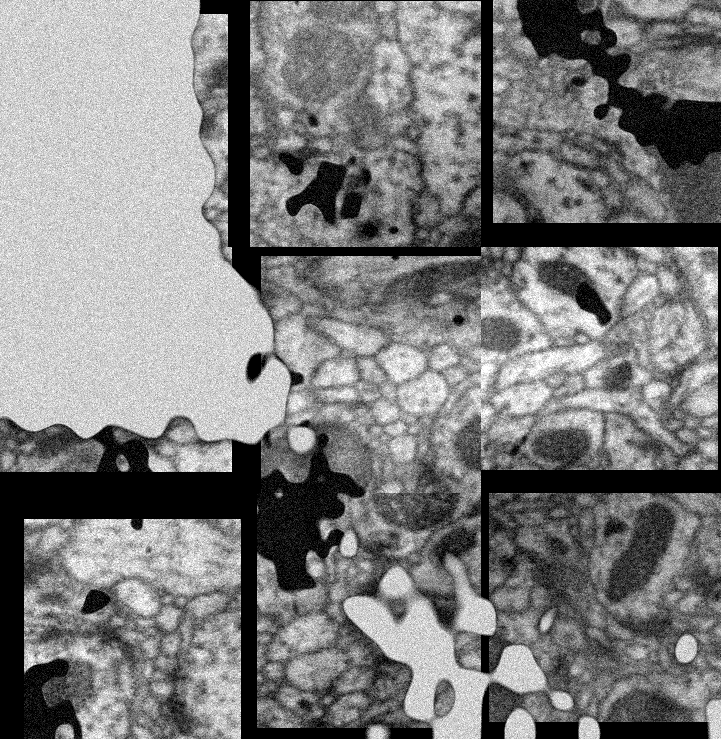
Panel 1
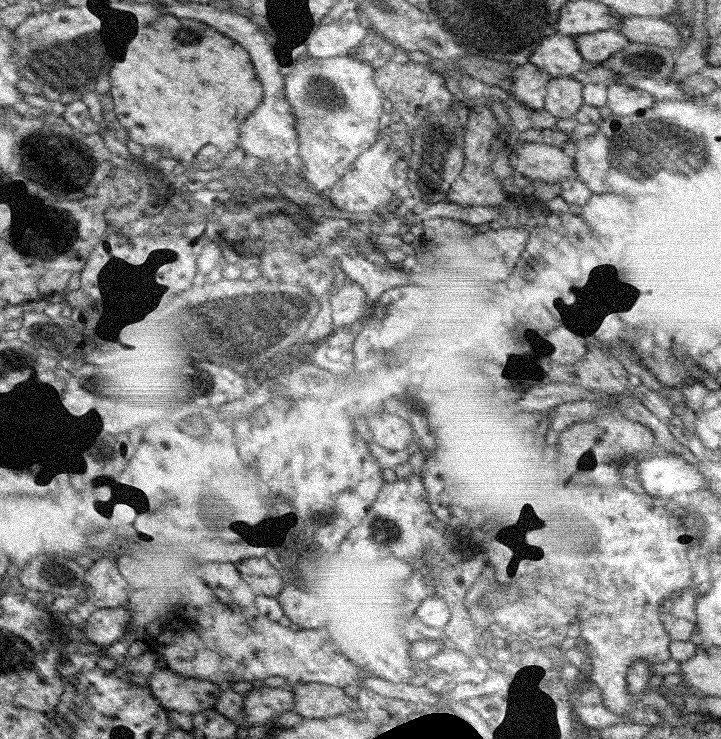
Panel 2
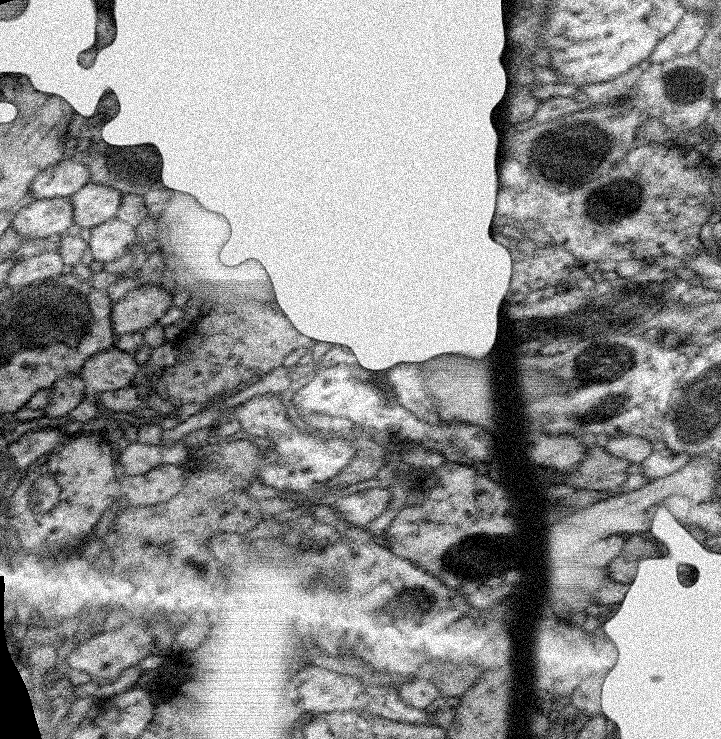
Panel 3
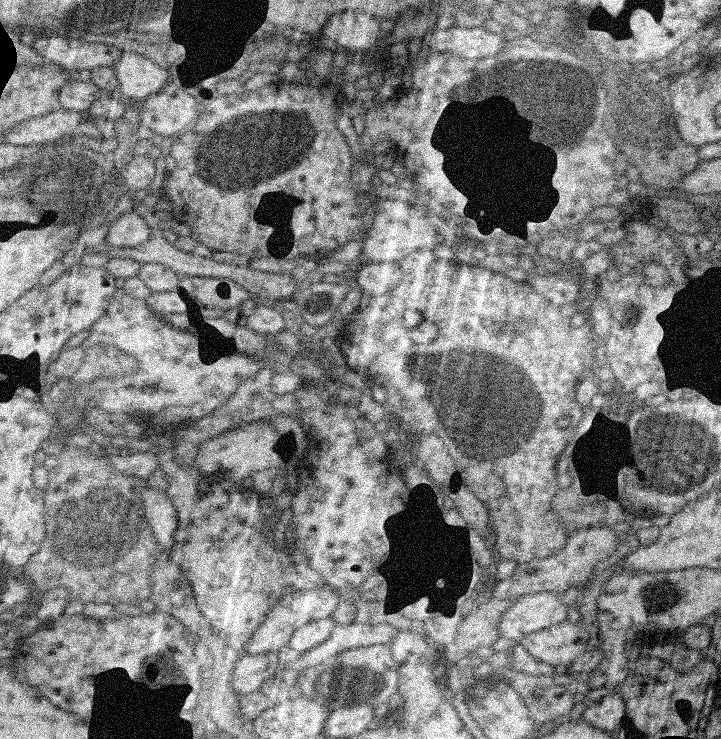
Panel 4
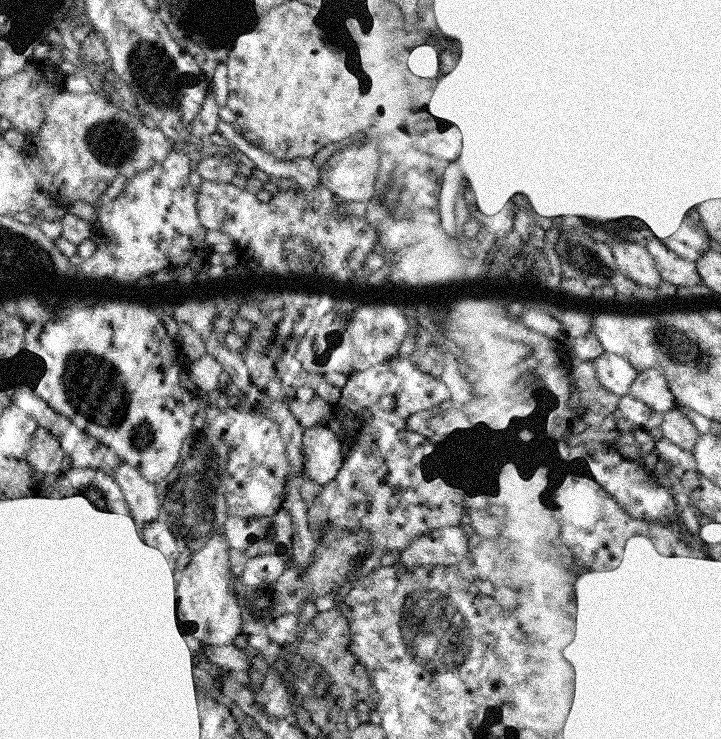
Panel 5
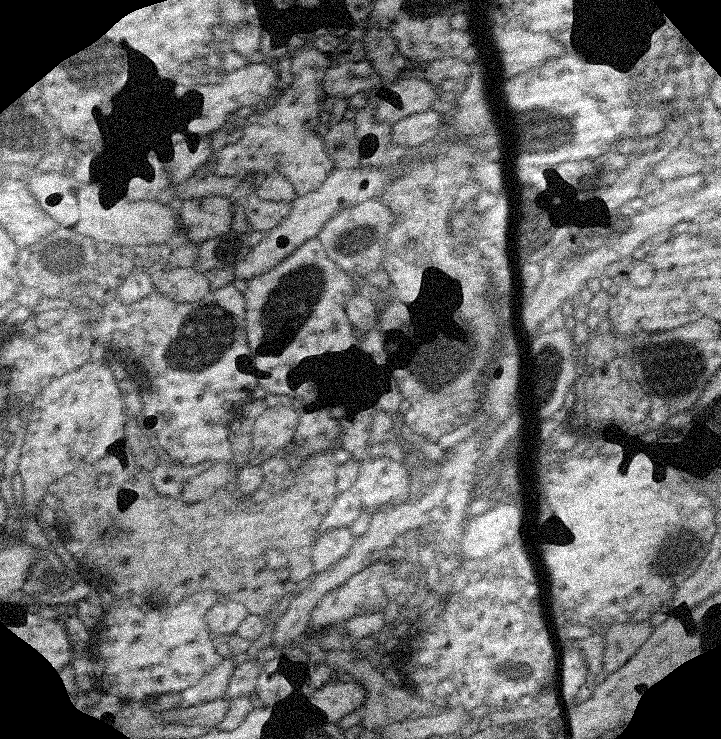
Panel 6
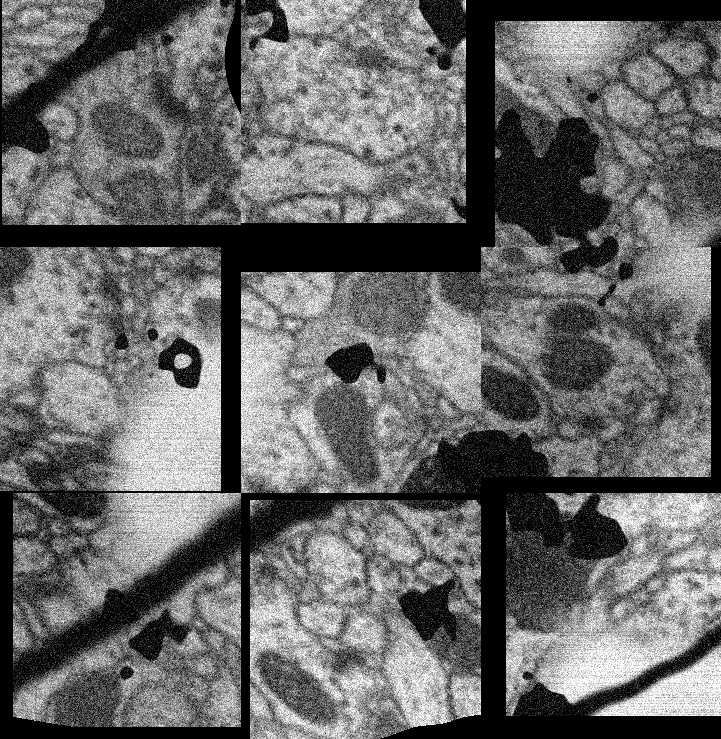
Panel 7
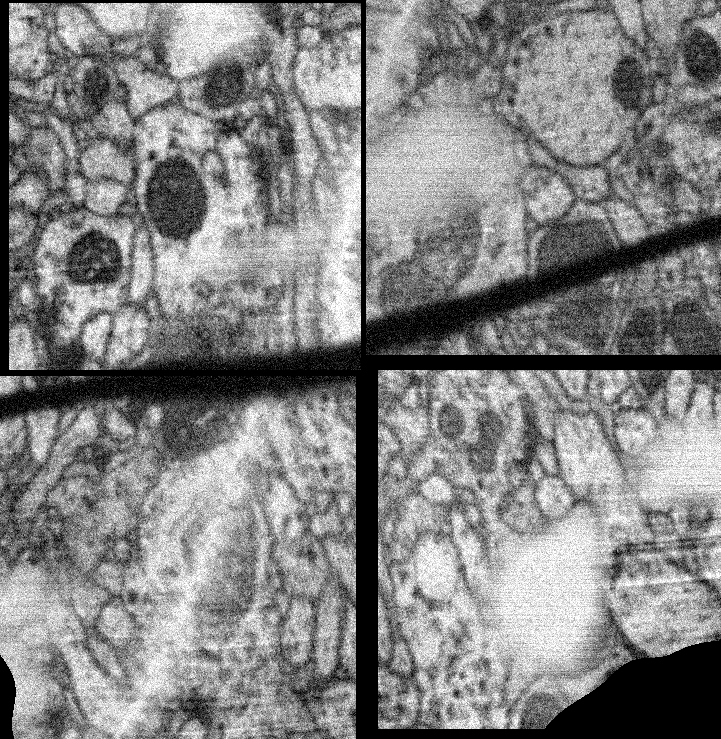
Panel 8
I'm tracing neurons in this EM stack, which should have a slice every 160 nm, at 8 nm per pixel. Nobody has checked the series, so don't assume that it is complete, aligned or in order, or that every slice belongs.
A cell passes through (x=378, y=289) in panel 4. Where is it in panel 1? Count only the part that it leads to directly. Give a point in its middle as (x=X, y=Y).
(x=624, y=33)

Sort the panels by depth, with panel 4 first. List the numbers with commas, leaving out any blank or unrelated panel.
4, 1, 7, 6, 3, 2, 5, 8

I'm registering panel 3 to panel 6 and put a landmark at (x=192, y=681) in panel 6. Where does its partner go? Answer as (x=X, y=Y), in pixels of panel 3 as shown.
(x=64, y=450)

